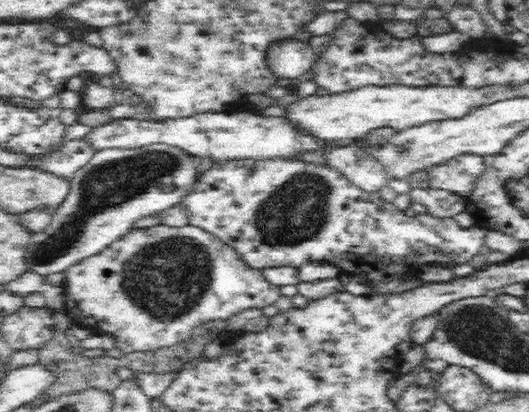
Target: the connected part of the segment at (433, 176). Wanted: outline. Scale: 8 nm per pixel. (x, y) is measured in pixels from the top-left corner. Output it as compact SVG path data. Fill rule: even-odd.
M463 154L429 166L422 176L430 182L431 188L452 192L466 199L471 196L476 180L483 176L487 166L487 158Z

